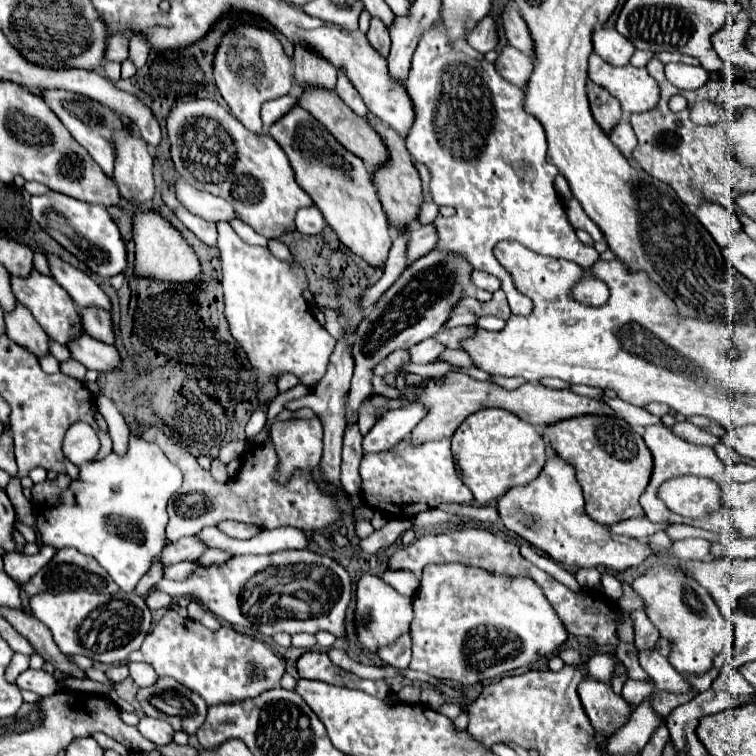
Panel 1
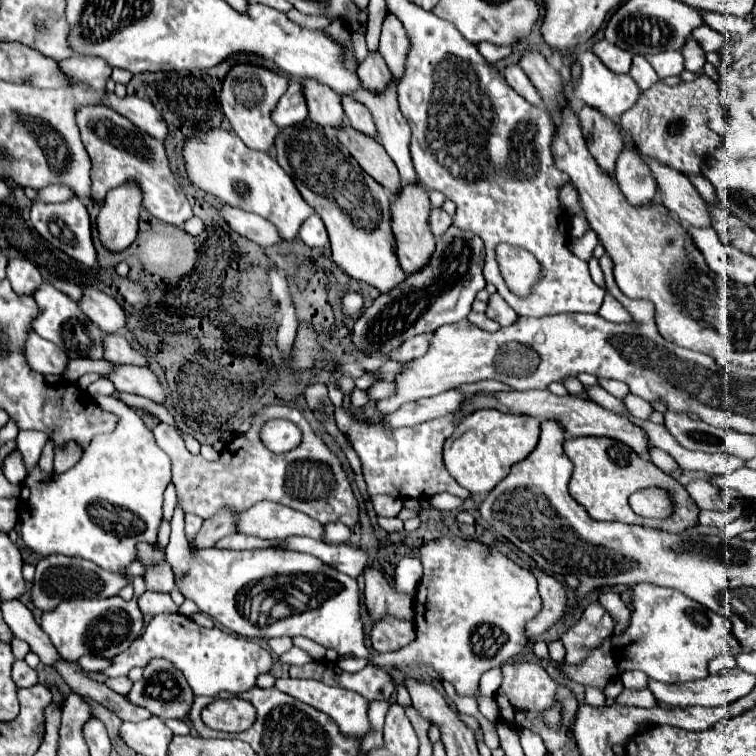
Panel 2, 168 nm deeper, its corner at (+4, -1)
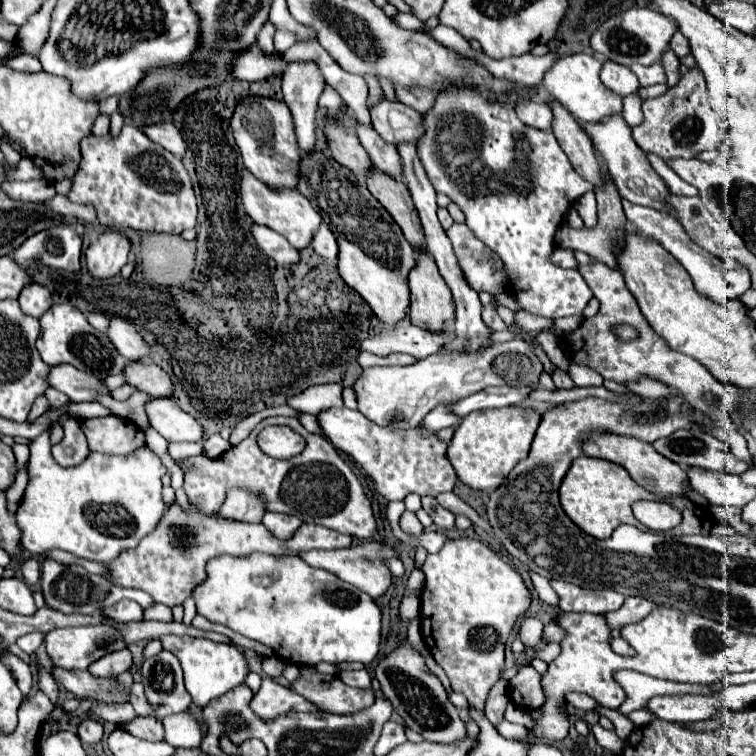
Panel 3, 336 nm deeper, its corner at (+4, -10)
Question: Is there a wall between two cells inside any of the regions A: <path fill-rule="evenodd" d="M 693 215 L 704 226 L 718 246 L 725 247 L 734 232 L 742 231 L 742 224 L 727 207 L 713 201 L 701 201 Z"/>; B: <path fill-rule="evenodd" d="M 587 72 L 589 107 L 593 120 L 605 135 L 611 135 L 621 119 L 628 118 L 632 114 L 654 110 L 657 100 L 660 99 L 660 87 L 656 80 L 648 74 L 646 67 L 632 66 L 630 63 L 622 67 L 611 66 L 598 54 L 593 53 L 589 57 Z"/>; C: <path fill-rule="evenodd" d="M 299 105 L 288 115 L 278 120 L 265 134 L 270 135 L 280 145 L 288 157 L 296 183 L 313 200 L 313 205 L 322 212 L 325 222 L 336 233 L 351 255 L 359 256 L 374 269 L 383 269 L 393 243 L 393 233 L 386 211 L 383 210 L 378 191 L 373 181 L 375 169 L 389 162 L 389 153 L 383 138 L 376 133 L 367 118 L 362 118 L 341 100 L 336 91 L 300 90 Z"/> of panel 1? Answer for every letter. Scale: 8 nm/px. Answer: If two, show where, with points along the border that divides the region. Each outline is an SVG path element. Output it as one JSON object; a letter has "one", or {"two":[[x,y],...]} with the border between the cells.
{"A":"one","B":{"two":[[589,79],[598,86],[601,86],[616,100],[624,117]]},"C":{"two":[[299,106],[306,109],[337,141],[374,169]]}}

